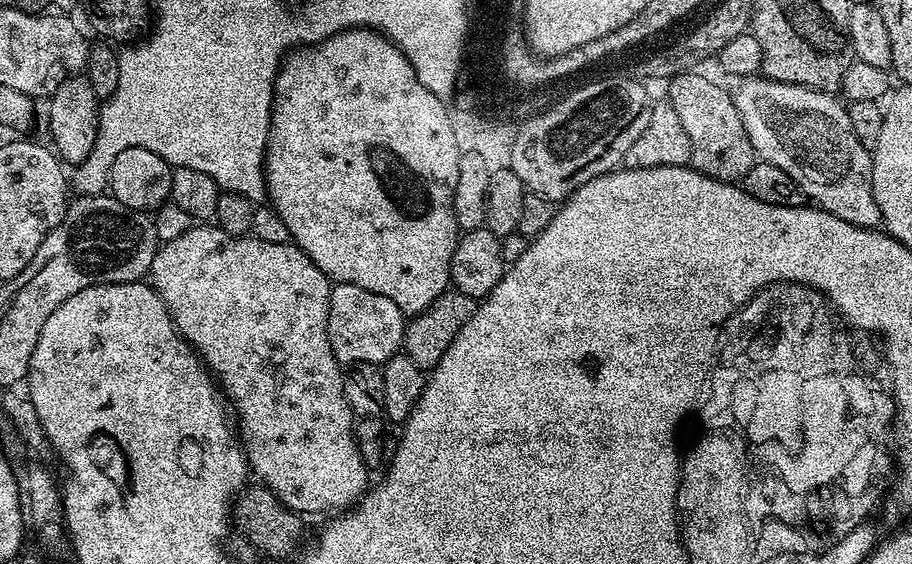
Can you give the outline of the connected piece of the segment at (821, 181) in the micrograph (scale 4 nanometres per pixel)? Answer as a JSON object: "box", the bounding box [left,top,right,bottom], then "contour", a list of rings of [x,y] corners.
{"box":[734,74,882,229],"contour":[[[763,74],[741,79],[737,84],[740,85],[734,88],[734,99],[738,118],[746,128],[746,138],[750,138],[750,146],[757,157],[763,163],[778,166],[782,174],[796,183],[801,197],[808,199],[809,196],[812,199],[809,201],[815,207],[859,228],[879,229],[882,221],[872,189],[872,153],[869,148],[862,146],[862,142],[858,142],[850,126],[847,107],[839,99],[836,101],[835,95],[806,86],[769,80]]]}

